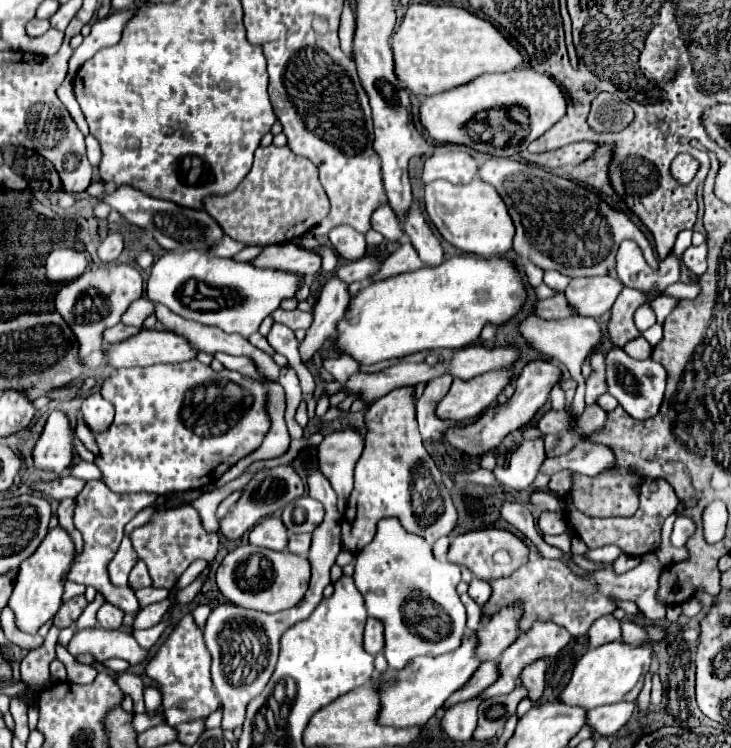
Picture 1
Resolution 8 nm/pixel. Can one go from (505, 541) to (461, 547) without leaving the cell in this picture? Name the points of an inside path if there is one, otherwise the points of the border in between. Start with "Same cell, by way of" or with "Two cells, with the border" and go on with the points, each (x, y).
Same cell, by way of (493, 548), (482, 541)

